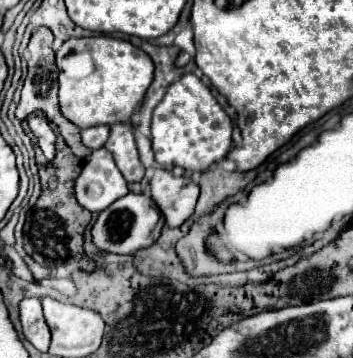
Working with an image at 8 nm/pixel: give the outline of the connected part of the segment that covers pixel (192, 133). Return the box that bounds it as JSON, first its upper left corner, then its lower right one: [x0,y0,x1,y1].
[152,73,232,171]

